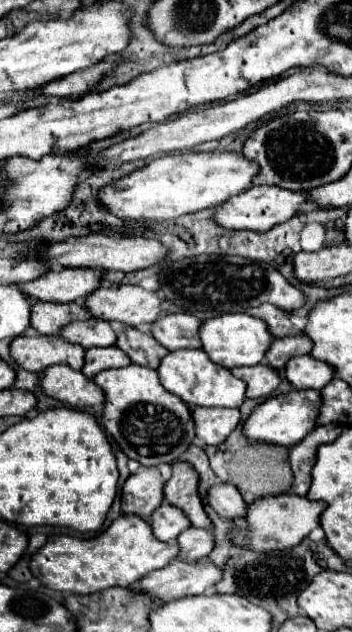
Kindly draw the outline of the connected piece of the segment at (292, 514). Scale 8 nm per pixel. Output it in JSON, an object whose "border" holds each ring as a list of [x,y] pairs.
{"border":[[[279,494],[259,498],[259,502],[247,504],[247,528],[239,528],[231,534],[231,540],[241,546],[257,546],[255,552],[273,552],[297,546],[311,530],[319,526],[319,514],[325,510],[323,502],[309,502],[305,496],[297,494]]]}

